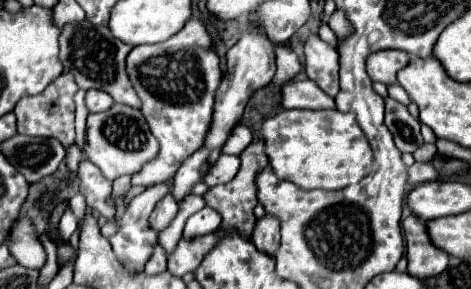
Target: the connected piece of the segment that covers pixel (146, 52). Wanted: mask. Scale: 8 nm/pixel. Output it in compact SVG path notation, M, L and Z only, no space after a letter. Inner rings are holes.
M188 19L184 29L180 29L180 33L172 35L168 41L164 43L156 43L156 45L138 45L134 47L128 57L126 57L126 69L128 69L128 77L142 101L142 115L146 117L152 135L158 139L160 143L160 153L154 161L146 163L142 167L140 173L136 173L132 177L132 185L144 185L144 187L152 187L156 183L164 183L168 179L174 177L176 169L194 153L204 145L206 133L210 129L212 123L212 107L214 107L214 95L216 89L222 81L222 73L220 73L220 61L218 55L212 49L212 39L206 31L206 27L198 21L198 19Z

